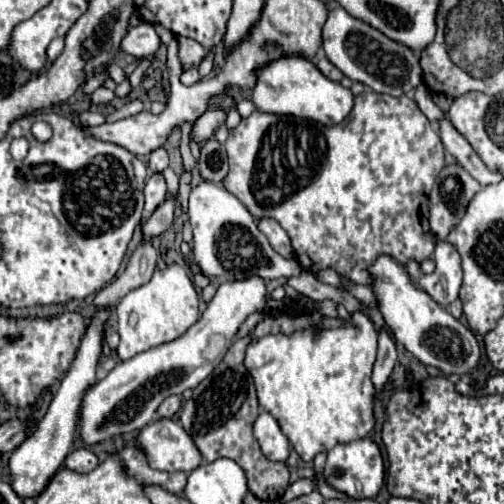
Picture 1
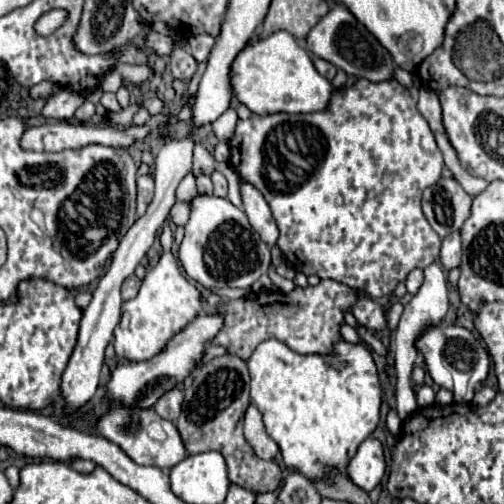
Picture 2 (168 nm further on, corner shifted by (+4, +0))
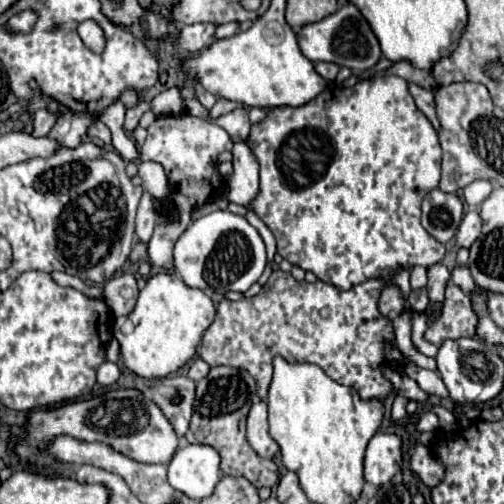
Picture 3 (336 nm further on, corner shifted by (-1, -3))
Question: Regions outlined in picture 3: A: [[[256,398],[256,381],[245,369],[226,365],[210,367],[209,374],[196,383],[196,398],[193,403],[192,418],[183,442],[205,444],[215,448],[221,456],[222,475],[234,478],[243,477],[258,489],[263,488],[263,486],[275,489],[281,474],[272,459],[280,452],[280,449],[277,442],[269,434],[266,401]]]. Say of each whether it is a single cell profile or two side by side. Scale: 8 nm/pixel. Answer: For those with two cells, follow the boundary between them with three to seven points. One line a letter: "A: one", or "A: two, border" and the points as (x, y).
A: two, border (255, 398), (246, 415), (245, 437), (248, 444), (259, 455), (271, 459)

